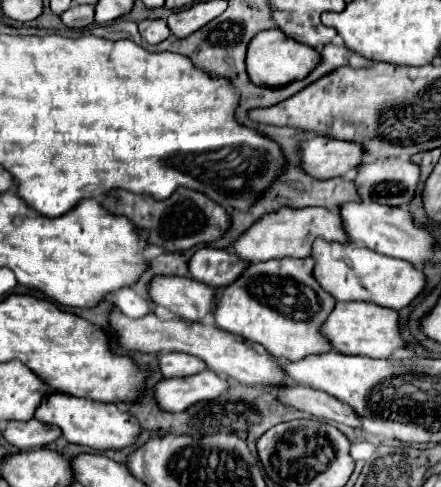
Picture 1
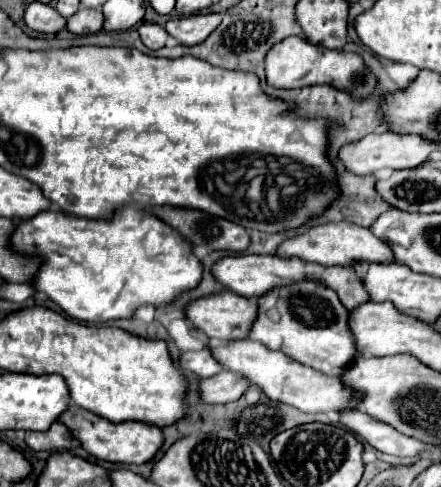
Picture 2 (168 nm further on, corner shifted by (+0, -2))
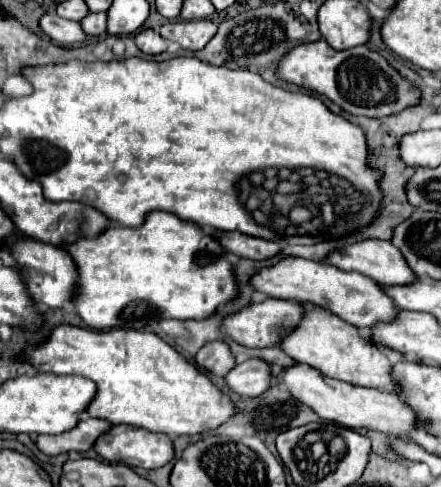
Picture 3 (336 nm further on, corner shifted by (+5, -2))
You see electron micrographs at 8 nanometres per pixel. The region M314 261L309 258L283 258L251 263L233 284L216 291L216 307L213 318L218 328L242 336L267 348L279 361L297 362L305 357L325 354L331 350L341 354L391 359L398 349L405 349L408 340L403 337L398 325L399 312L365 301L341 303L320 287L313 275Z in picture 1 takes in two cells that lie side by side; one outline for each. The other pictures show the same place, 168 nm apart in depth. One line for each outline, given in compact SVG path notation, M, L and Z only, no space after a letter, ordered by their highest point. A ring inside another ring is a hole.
M312 257L272 259L249 264L233 284L216 291L217 303L213 308L213 318L218 328L262 344L279 361L297 362L308 356L330 352L333 347L321 332L321 325L324 325L329 313L335 308L336 300L317 283L313 267Z
M336 301L335 308L329 313L324 325L321 325L321 332L326 335L333 349L341 354L391 359L396 350L405 349L408 346L408 340L400 332L398 315L397 310L383 308L374 303Z

